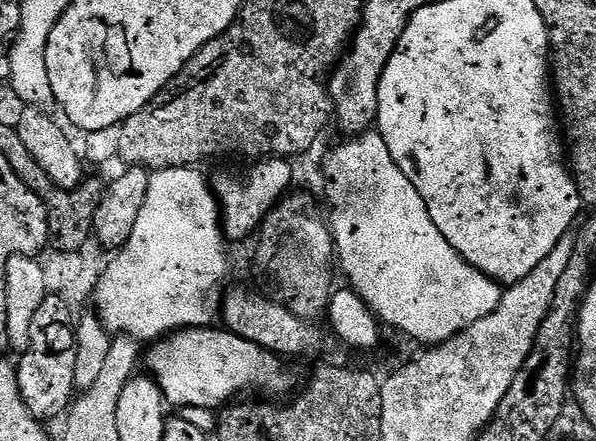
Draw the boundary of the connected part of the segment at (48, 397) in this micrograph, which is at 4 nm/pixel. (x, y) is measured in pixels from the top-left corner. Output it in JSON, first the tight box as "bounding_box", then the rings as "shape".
{"bounding_box":[17,295,77,422],"shape":[[[48,295],[45,302],[41,302],[41,307],[37,309],[37,314],[29,325],[29,344],[17,360],[17,375],[19,377],[19,393],[34,420],[48,422],[47,420],[57,419],[56,421],[58,421],[71,407],[77,395],[75,386],[75,324],[73,323],[73,314],[59,296]]]}

